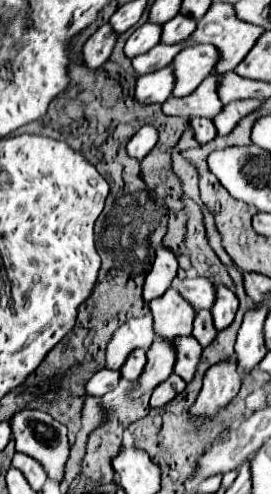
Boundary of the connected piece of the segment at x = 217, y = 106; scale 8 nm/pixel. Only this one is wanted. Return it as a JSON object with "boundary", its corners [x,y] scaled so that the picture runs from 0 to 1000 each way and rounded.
{"boundary":[[[775,152],[694,196],[672,196],[672,200],[627,196],[620,204],[598,209],[605,233],[775,237],[782,241],[819,221],[819,209],[812,209],[812,200],[797,192],[797,172],[804,172],[797,152]]]}

